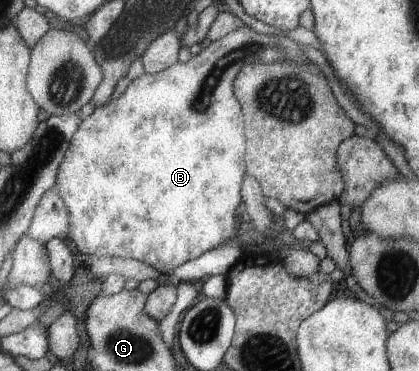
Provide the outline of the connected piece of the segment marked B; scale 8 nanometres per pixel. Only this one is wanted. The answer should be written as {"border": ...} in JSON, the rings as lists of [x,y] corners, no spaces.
{"border":[[[244,24],[243,28],[235,30],[212,41],[211,44],[194,55],[186,63],[178,61],[176,64],[157,73],[142,73],[135,81],[132,81],[122,96],[116,100],[110,100],[102,106],[96,107],[90,116],[82,120],[78,130],[70,141],[70,146],[57,170],[55,187],[62,195],[69,212],[69,238],[77,246],[80,258],[96,255],[97,257],[122,257],[125,259],[138,259],[149,264],[159,272],[161,280],[166,280],[168,274],[177,266],[194,260],[200,255],[210,252],[224,241],[236,234],[236,218],[242,209],[243,198],[241,195],[242,183],[246,172],[246,139],[244,112],[241,104],[235,97],[233,80],[245,64],[271,63],[275,60],[296,61],[297,63],[312,63],[303,54],[301,46],[288,37],[280,35],[265,35],[255,32]]]}

